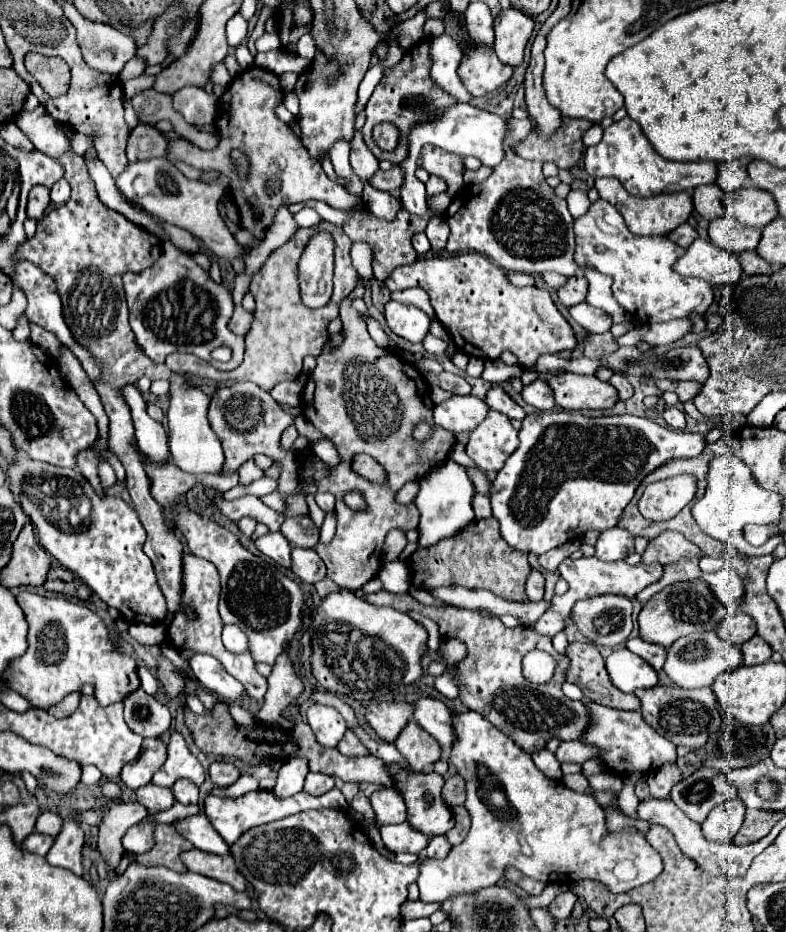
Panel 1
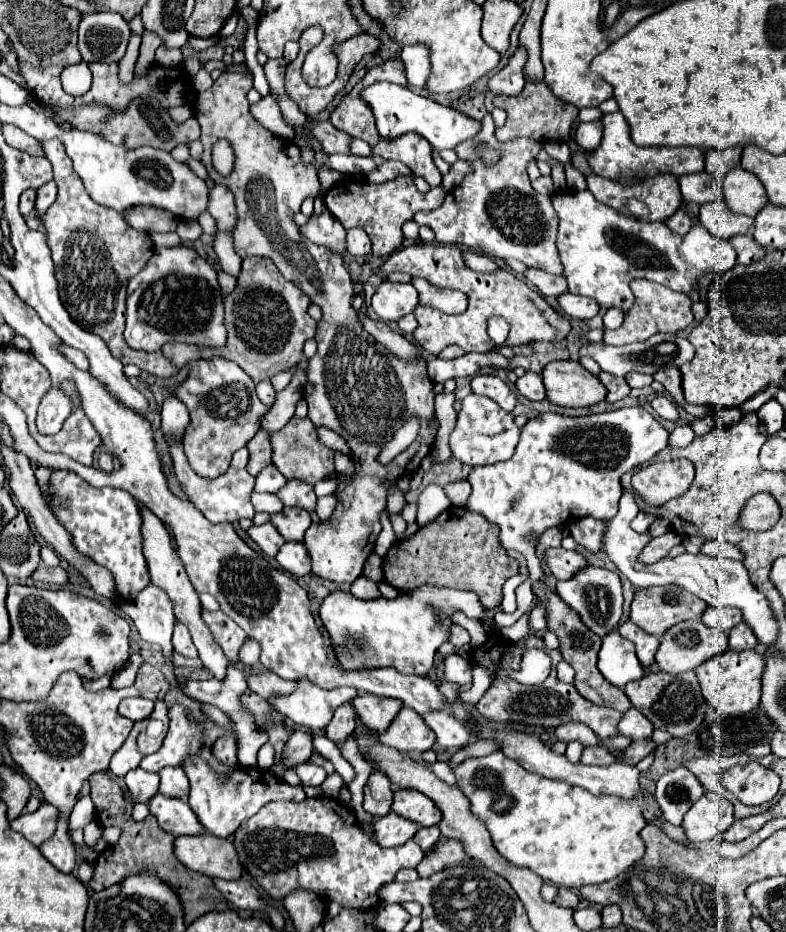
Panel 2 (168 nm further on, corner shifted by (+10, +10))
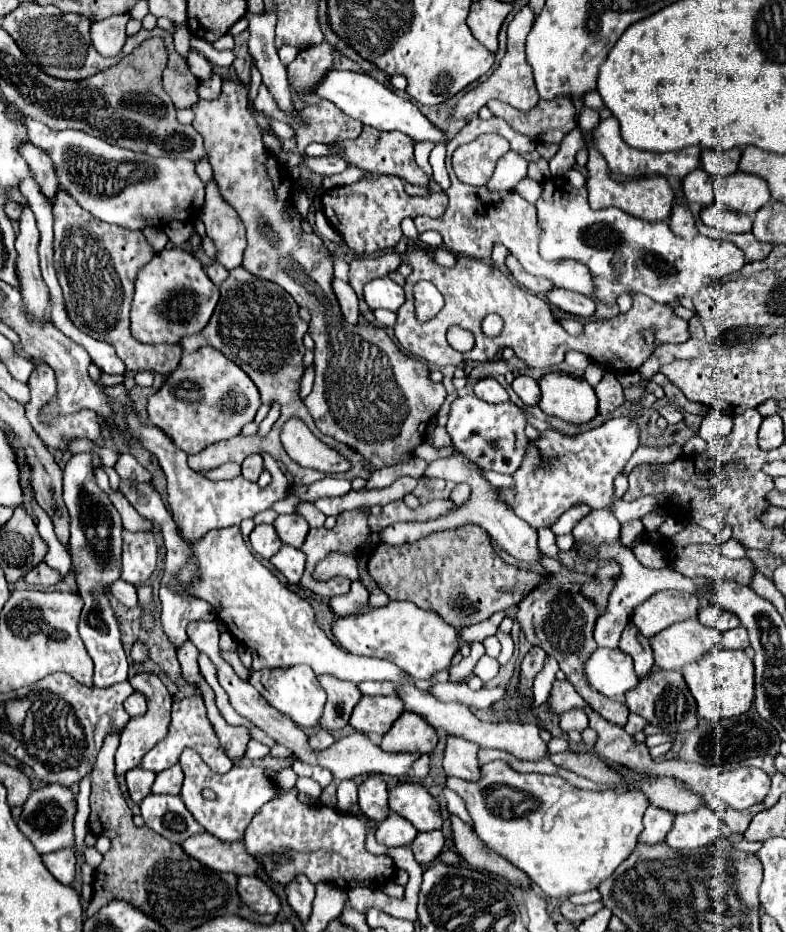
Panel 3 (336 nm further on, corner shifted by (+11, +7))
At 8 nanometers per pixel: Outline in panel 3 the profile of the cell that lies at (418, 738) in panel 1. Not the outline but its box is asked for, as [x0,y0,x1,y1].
[381,711,437,751]

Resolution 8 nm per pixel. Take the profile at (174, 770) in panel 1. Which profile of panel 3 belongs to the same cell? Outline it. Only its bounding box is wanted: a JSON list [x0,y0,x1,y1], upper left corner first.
[141,695,233,773]

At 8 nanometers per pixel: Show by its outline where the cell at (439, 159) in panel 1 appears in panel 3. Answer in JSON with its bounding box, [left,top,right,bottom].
[331,127,429,187]

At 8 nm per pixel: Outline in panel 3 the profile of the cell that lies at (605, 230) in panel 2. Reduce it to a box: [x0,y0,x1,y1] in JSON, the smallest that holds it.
[535,177,685,307]

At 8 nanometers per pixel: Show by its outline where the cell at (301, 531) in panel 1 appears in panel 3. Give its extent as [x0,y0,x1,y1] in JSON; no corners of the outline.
[273,515,309,547]

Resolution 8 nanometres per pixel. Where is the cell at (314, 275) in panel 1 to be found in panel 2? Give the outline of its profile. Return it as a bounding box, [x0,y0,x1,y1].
[194,70,436,584]

